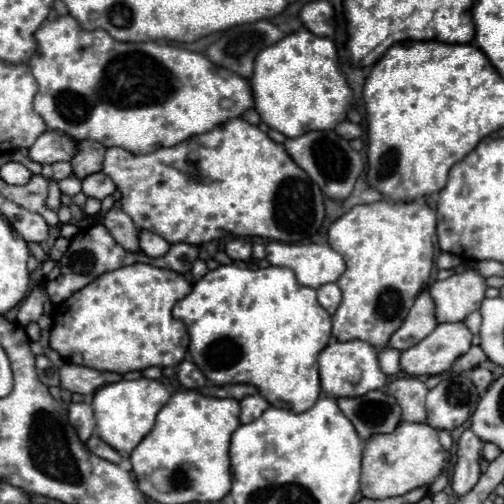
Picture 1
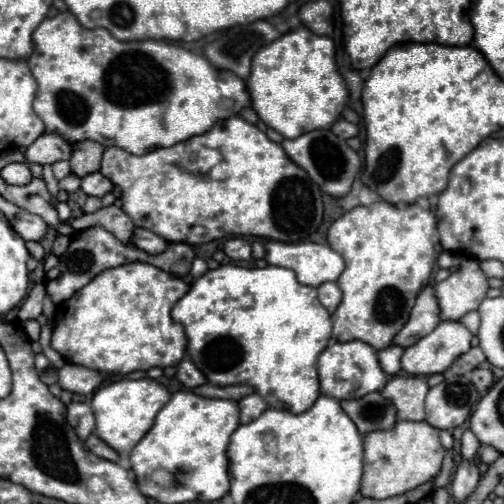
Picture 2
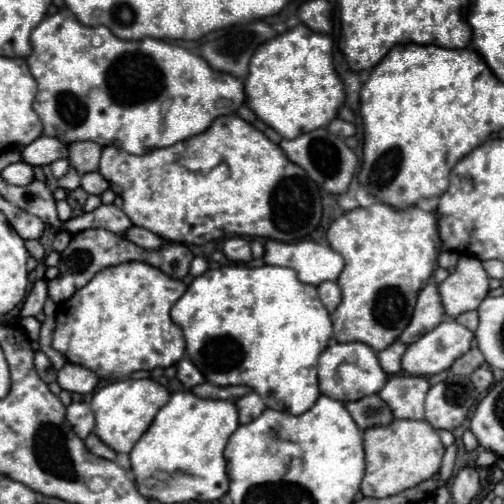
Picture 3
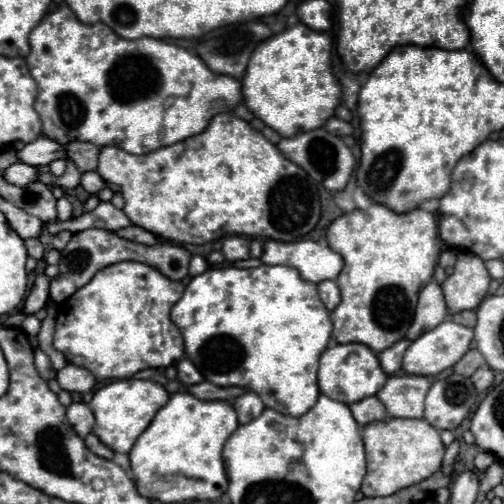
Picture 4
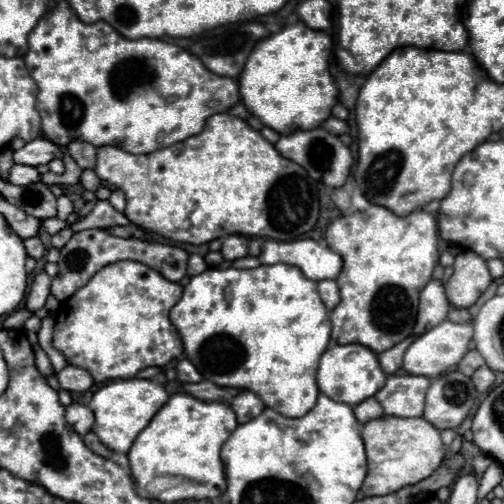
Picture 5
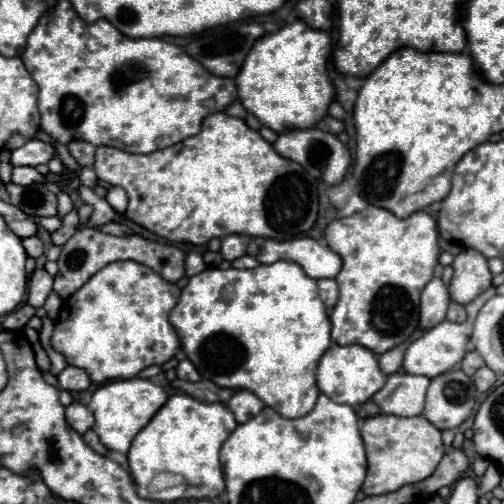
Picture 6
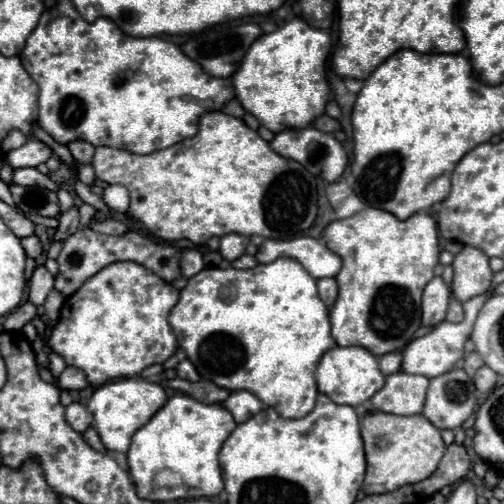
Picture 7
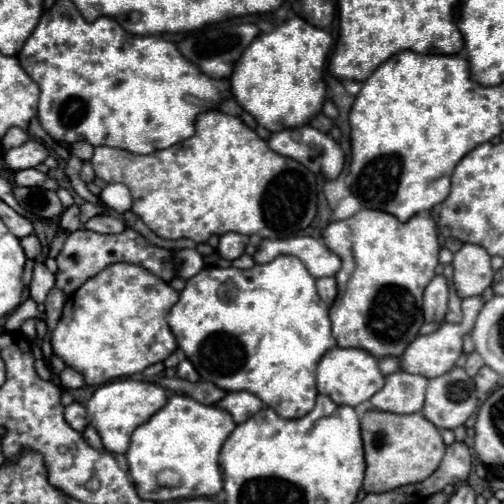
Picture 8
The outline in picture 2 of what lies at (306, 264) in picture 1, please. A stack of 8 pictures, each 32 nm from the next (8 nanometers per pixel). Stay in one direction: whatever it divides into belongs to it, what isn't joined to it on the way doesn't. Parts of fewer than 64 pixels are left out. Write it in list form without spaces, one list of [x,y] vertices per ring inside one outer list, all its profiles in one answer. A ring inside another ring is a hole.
[[[266,242],[266,262],[284,266],[296,272],[298,280],[306,286],[318,288],[324,282],[336,282],[344,272],[344,260],[328,244],[316,242]]]

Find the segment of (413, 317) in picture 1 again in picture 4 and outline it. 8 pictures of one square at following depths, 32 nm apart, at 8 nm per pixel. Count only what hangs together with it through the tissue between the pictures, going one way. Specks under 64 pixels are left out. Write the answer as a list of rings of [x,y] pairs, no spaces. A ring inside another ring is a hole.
[[[428,282],[420,292],[416,316],[414,316],[414,322],[412,322],[406,338],[416,340],[424,332],[436,328],[436,324],[444,322],[446,318],[448,318],[448,306],[444,302],[442,286],[438,282]]]

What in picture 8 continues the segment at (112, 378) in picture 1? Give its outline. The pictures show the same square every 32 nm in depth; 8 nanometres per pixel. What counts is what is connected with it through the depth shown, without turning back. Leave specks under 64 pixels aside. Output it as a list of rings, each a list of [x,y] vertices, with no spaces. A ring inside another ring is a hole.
[[[65,367],[64,370],[60,372],[60,382],[62,382],[64,388],[82,388],[82,386],[84,386],[82,374],[70,367]]]

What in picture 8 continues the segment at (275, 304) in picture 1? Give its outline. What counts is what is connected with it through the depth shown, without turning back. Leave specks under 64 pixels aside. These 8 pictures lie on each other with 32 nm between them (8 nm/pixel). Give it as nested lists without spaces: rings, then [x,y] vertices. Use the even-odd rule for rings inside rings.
[[[282,254],[268,264],[256,264],[248,270],[206,266],[186,282],[180,300],[170,308],[166,320],[176,336],[178,348],[194,364],[200,378],[226,392],[246,390],[274,408],[282,418],[306,416],[316,402],[316,364],[328,348],[336,346],[328,306],[316,292],[316,280],[296,256]]]

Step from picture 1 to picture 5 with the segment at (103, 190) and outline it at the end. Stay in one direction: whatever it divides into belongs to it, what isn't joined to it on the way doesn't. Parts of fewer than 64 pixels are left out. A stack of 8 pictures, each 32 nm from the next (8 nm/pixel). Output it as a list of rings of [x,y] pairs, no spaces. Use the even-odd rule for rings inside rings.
[[[82,170],[80,184],[82,184],[86,190],[96,190],[96,188],[100,186],[100,178],[96,176],[94,170]]]

